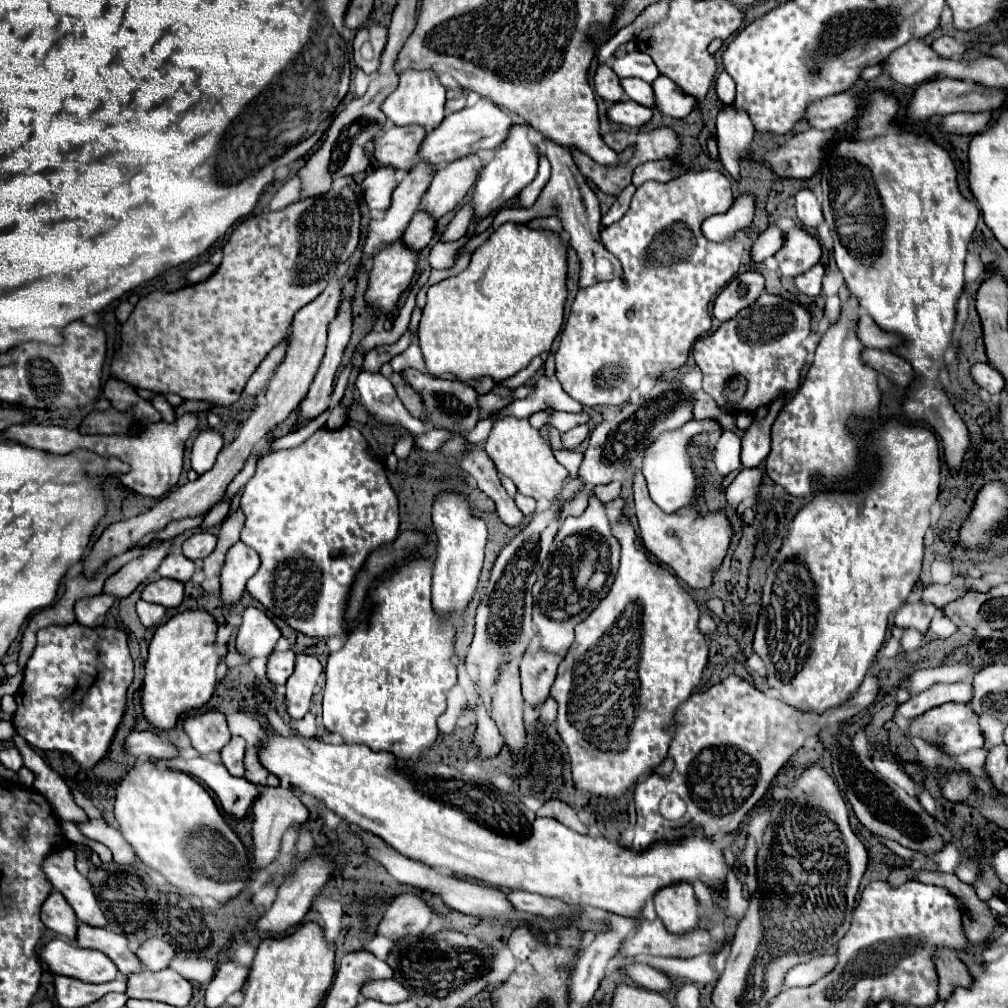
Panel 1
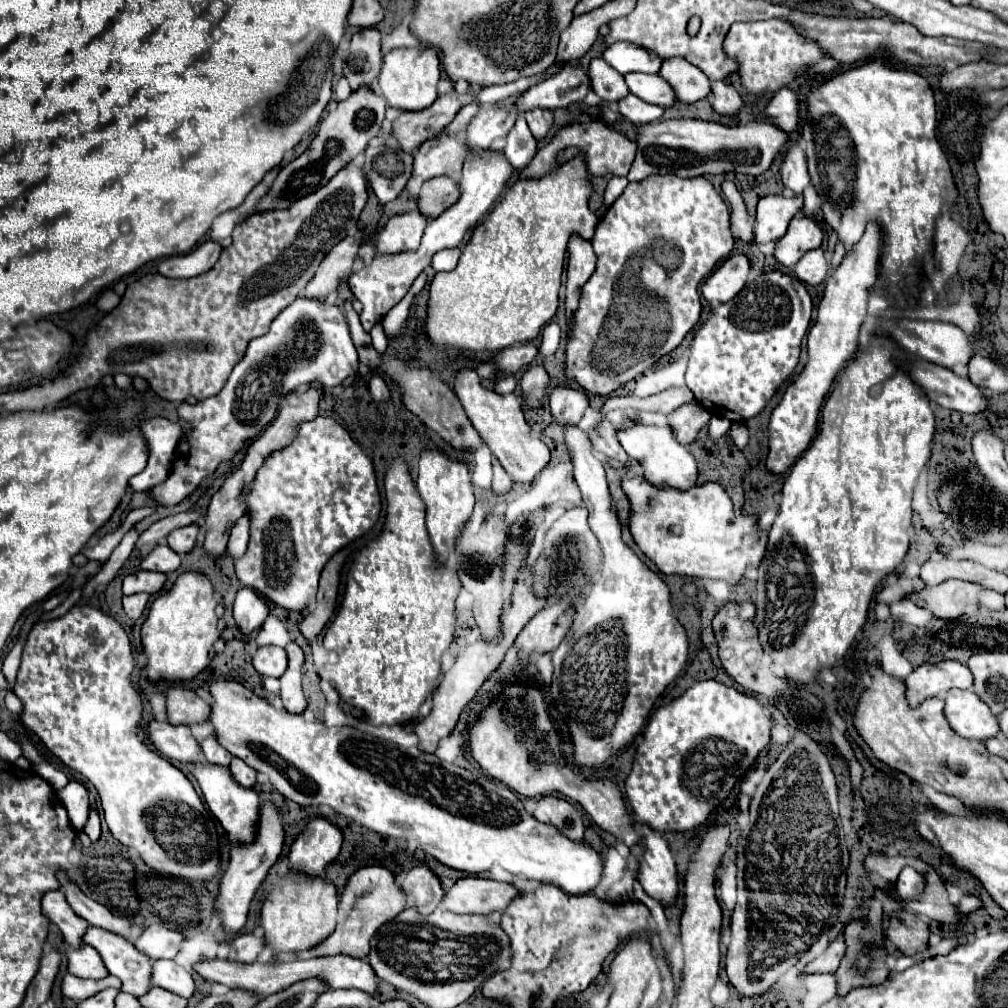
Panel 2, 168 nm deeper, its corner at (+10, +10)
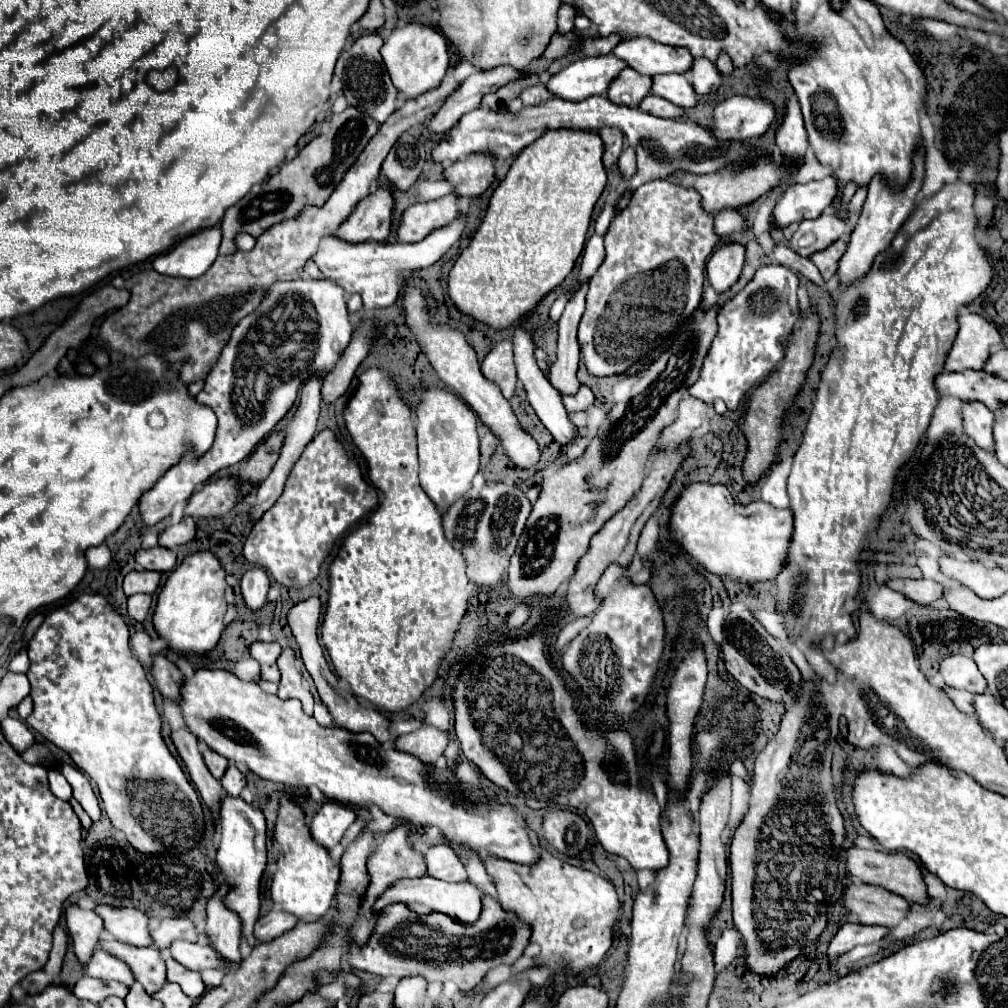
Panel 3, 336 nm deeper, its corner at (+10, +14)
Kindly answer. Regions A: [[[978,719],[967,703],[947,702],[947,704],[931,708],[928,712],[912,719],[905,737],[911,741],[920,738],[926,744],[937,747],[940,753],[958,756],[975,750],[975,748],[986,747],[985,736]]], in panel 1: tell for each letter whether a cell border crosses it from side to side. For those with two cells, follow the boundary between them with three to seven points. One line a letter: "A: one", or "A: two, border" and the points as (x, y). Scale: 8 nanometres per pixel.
A: one

